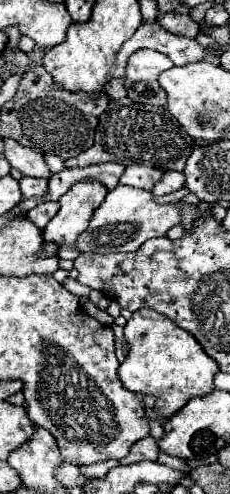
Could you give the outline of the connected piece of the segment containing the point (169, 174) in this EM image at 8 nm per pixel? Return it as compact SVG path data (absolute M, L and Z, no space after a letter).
M165 171L163 177L159 179L159 183L151 189L151 195L153 197L163 197L167 193L173 193L177 189L181 189L181 181L183 181L183 173L177 173L177 171Z

